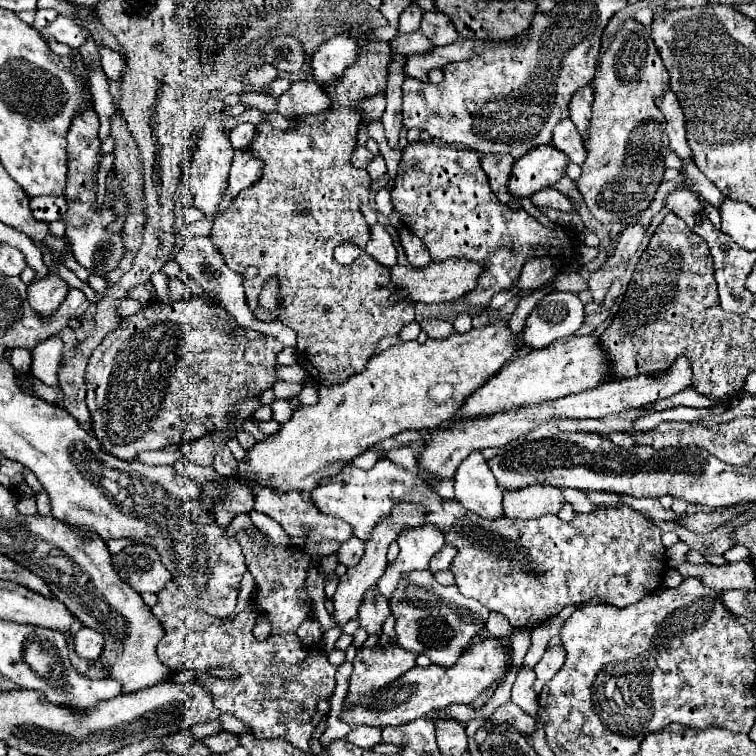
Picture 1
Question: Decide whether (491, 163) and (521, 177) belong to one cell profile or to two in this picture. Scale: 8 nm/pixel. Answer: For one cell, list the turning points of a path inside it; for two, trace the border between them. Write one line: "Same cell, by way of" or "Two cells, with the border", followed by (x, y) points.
Two cells, with the border (515, 161), (515, 164), (512, 166), (512, 173), (510, 174), (510, 179), (508, 182), (508, 192), (513, 197), (515, 197), (515, 199)

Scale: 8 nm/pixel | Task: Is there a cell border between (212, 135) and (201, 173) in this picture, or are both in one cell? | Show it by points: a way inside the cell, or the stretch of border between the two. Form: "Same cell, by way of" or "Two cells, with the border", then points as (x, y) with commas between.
Same cell, by way of (206, 154)

